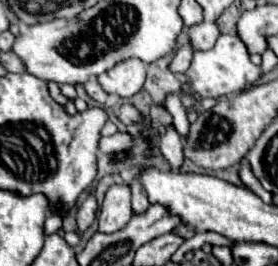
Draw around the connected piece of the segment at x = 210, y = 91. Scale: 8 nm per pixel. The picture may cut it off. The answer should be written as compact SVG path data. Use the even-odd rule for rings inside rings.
M235 34L219 36L215 46L205 52L195 52L191 68L187 70L187 76L191 78L189 90L197 94L199 98L219 98L223 94L239 92L245 86L253 84L261 76L261 68L255 66L247 54L245 44Z

